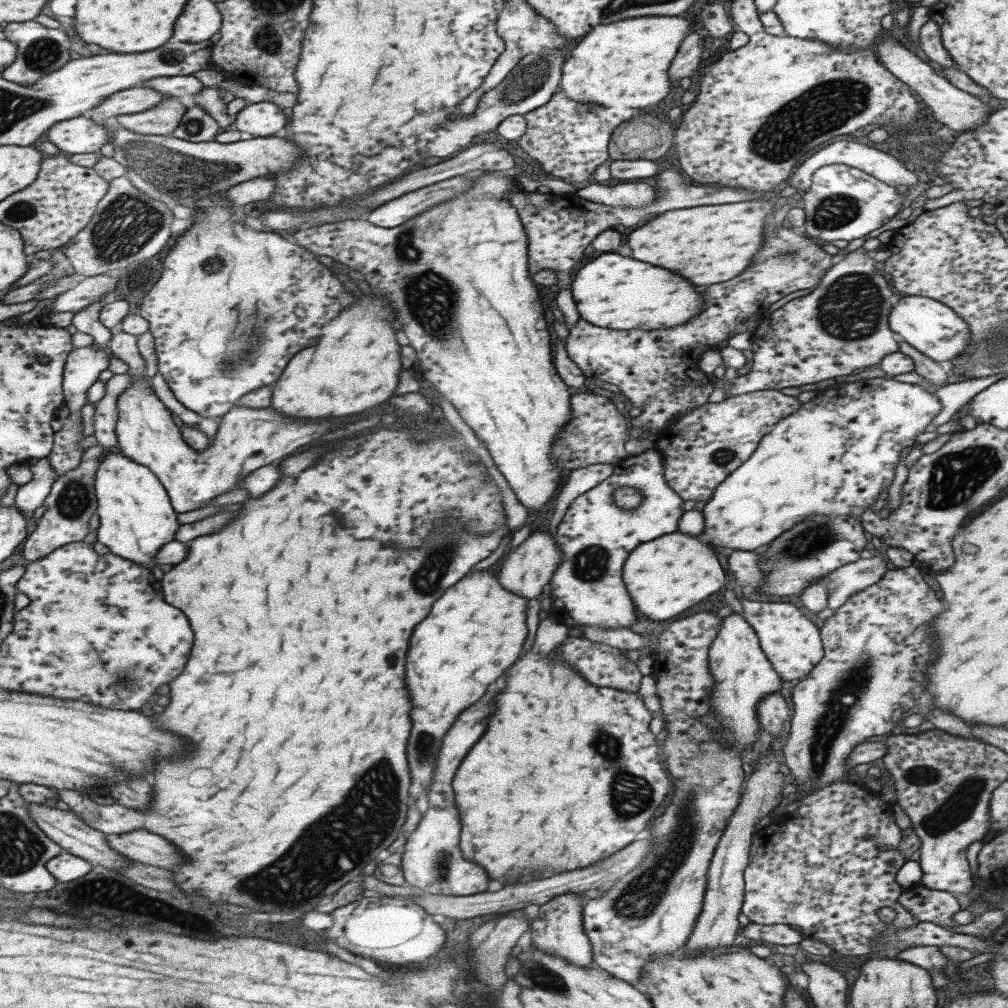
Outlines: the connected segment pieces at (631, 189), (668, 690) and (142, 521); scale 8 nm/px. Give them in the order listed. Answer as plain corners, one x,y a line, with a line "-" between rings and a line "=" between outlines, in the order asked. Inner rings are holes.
597,182
591,186
579,188
577,198
603,204
603,206
621,206
621,204
641,206
651,202
651,198
655,196
653,196
653,186
645,182
623,182
617,186
601,186
=
699,612
685,620
673,622
659,634
657,648
653,650
651,656
653,658
651,678
657,682
655,688
661,700
659,716
663,716
665,720
665,730
661,736
663,746
661,754
669,778
671,776
675,778
673,782
675,792
669,796
669,804
665,806
665,810
651,822
649,832
653,834
655,844
647,858
631,872
627,872
623,878
619,878
617,884
609,890
609,894
603,894
603,898
597,900
589,900
583,906
583,932
591,944
593,962
605,972
609,972
609,976
635,986
643,994
645,988
641,986
643,984
641,978
645,978
645,966
653,962
651,958
665,958
675,954
679,948
687,944
695,928
695,922
703,910
709,862
713,858
719,838
727,828
725,820
737,808
737,796
739,790
743,788
743,772
737,756
731,750
715,746
715,742
711,742
711,730
695,718
711,712
709,692
715,682
709,678
709,646
721,632
721,624
723,618
719,618
717,614
=
105,454
95,474
95,498
99,516
99,528
95,532
97,542
107,546
109,554
157,574
157,552
175,540
181,526
157,476
147,466
141,466
123,454

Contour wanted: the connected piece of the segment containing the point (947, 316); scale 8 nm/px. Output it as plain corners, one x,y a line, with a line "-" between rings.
905,296
901,298
893,310
889,312
889,328
903,336
903,342
925,354
927,358
945,364
957,360
971,342
971,330
969,324
959,318
949,306
943,306
941,302
933,298
921,298
921,296

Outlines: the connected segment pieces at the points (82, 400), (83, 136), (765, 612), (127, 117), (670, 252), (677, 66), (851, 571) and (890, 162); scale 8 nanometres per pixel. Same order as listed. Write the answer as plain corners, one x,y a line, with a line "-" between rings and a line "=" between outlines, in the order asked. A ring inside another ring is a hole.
87,346
87,348
77,348
71,350
71,354
67,356
65,368
63,368
63,398
65,398
65,408
69,408
69,416
61,420
61,430
55,432
53,436
53,450
47,456
51,470
55,472
55,480
63,478
63,474
69,474
71,470
77,470
81,464
81,458
85,454
85,446
81,446
81,440
85,438
81,434
83,424
81,424
81,408
87,404
87,390
99,380
99,374
103,370
107,370
109,366
109,356
113,356
113,352
107,346
=
85,116
57,122
47,132
47,140
59,150
59,154
71,158
77,158
79,154
95,154
105,144
113,142
103,126
=
741,598
741,604
743,604
743,620
749,624
749,628
759,638
759,648
765,654
765,658
771,662
779,680
781,682
793,682
793,680
801,682
823,656
817,626
811,620
807,620
799,612
799,608
795,608
793,604
749,602
745,598
=
173,98
161,100
155,108
137,114
119,114
115,116
121,130
131,130
139,136
173,136
173,130
179,126
185,108
=
733,202
719,206
695,206
669,210
627,236
631,258
647,262
689,280
693,286
725,282
741,274
757,252
765,216
771,202
=
689,34
687,38
683,38
683,42
679,46
679,52
675,54
675,58
673,58
673,62
671,62
669,70
667,70
667,76
671,80
671,86
677,80
681,80
681,78
691,76
691,72
699,64
701,48
707,48
707,42
699,34
=
879,556
873,558
859,558
849,566
837,568
833,574
821,578
819,582
827,582
829,590
829,608
835,610
849,600
851,594
879,582
879,578
887,572
885,562
=
833,142
833,144
829,144
829,146
825,146
825,148
821,148
821,150
817,150
817,152
813,152
805,162
801,162
795,170
793,170
793,174
791,174
791,178
787,180
787,184
791,186
797,186
799,188
799,194
801,192
805,192
805,190
809,190
809,186
811,186
811,178
813,178
813,174
819,170
819,168
825,168
825,166
831,166
831,164
841,164
841,166
849,166
849,168
855,168
855,170
861,170
863,174
869,174
869,176
873,176
873,178
877,178
877,180
881,180
881,182
887,182
889,186
911,186
911,184
917,184
917,176
911,172
911,168
907,168
907,164
905,166
901,166
895,158
891,158
891,156
887,156
887,154
883,154
883,152
879,152
879,150
875,150
875,148
869,148
869,146
865,146
865,144
857,144
857,142

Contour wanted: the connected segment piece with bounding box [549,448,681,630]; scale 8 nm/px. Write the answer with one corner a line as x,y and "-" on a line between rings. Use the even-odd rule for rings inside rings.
653,448
639,454
639,456
629,456
627,460
621,460
619,464
615,464
613,468
613,474
609,478
605,478
603,482
599,482
595,488
587,490
585,494
577,496
565,516
561,518
561,522
557,524
555,532
553,532
553,538
555,538
555,544
561,552
561,562
559,566
555,568
555,572
551,574
551,580
549,580
549,590
551,590
551,596
553,596
553,604
551,604
551,618
553,620
561,620
561,624
567,624
565,620
569,620
571,624
589,624
589,626
597,626
597,628
629,628
629,624
635,620
635,612
633,612
633,606
629,602
629,596
627,596
627,590
621,582
621,566
627,558
627,554
641,542
647,542
647,540
653,540
661,534
671,534
675,532
675,526
677,526
677,520
681,516
681,498
679,494
675,494
669,484
665,482
665,476
663,476
663,456
659,452
655,452
-
619,486
633,486
637,490
641,490
643,494
643,502
639,508
635,510
621,510
613,504
611,500
611,494
615,492
615,488

